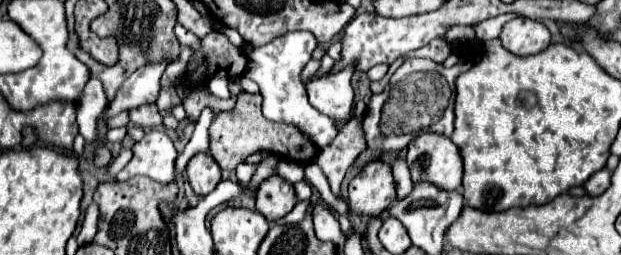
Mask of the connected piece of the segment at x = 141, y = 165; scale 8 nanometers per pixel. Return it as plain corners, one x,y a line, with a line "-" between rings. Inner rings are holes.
150,130
146,136
132,146
132,160
118,172
116,180
128,180
136,174
148,176
160,184
170,184
174,180
176,148
164,130

